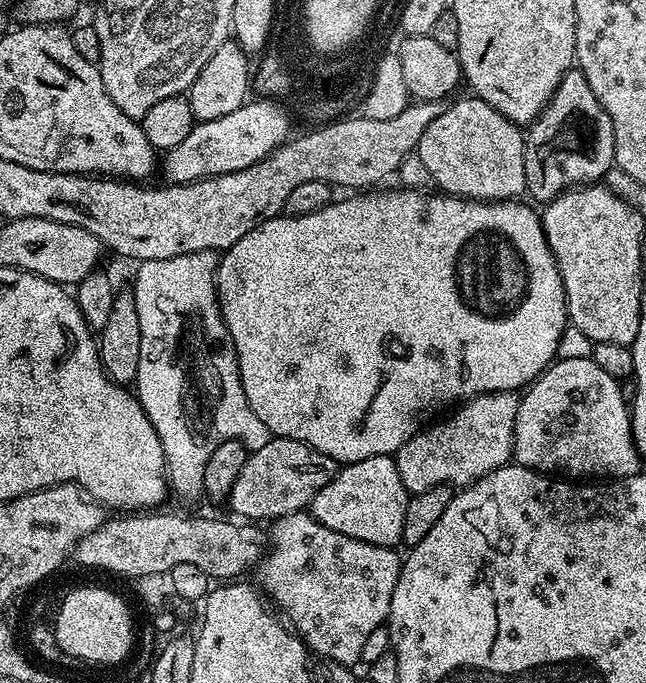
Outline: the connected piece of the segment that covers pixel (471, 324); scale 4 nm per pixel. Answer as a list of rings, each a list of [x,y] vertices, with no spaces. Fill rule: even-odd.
[[[395,186],[389,192],[384,190],[372,190],[367,194],[352,194],[349,200],[337,199],[331,204],[327,204],[322,210],[314,214],[302,214],[301,216],[285,216],[283,214],[264,220],[250,234],[238,238],[234,246],[223,249],[216,265],[216,297],[220,303],[220,313],[226,322],[226,330],[236,347],[236,357],[240,367],[240,377],[242,378],[242,390],[246,390],[246,402],[250,402],[250,410],[266,422],[269,433],[273,437],[288,436],[292,440],[302,442],[330,458],[334,458],[337,465],[343,466],[362,462],[362,458],[374,458],[375,456],[392,456],[401,448],[407,440],[415,436],[420,431],[425,422],[431,421],[439,408],[444,408],[447,404],[451,406],[459,405],[461,402],[471,400],[474,396],[481,396],[487,392],[516,392],[527,389],[528,385],[557,359],[556,351],[560,348],[560,339],[564,336],[564,327],[569,327],[568,303],[564,293],[564,283],[560,277],[560,271],[556,265],[554,254],[548,245],[548,239],[544,233],[544,221],[541,213],[531,208],[533,205],[520,204],[519,199],[514,200],[465,200],[462,196],[449,196],[441,194],[436,190],[417,190]]]

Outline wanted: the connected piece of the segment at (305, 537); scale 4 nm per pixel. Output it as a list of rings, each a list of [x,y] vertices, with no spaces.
[[[301,510],[289,516],[279,516],[277,520],[271,521],[270,547],[267,549],[264,559],[260,561],[255,569],[254,575],[256,575],[257,580],[255,580],[255,583],[270,600],[272,598],[276,602],[277,605],[275,604],[275,607],[282,613],[283,619],[291,625],[296,635],[304,641],[305,645],[315,655],[317,652],[317,657],[352,666],[360,660],[362,645],[366,643],[366,637],[373,630],[381,628],[390,614],[390,598],[394,598],[394,586],[398,586],[398,574],[402,563],[401,553],[398,553],[399,551],[396,548],[374,546],[370,542],[362,542],[358,538],[350,538],[346,534],[338,534],[338,530],[330,530],[330,526],[322,526],[322,522],[315,520],[307,511]]]

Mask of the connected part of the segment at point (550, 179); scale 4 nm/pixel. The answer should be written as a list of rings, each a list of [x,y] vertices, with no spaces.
[[[579,70],[564,73],[554,98],[550,98],[542,114],[527,125],[524,138],[526,158],[526,192],[533,201],[547,202],[571,189],[592,186],[608,171],[613,171],[616,162],[614,126],[610,114],[594,98],[590,82]]]

